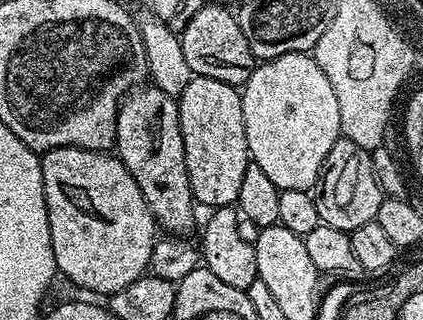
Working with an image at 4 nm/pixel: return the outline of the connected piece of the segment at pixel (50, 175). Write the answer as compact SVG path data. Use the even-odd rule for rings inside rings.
M61 147L46 150L41 160L56 270L77 288L104 295L121 291L121 287L129 287L144 276L157 240L157 226L137 179L129 175L118 156Z

